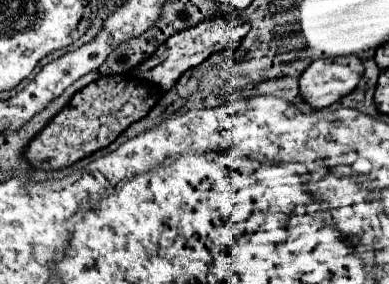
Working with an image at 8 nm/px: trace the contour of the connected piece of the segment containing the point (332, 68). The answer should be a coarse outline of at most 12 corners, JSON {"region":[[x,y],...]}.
{"region":[[357,57],[313,61],[299,79],[303,101],[319,111],[359,83]]}

